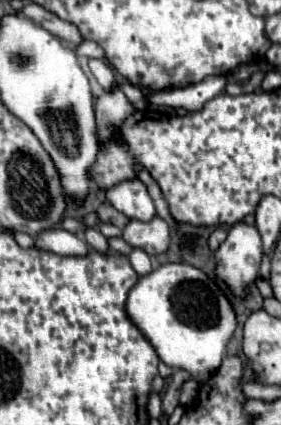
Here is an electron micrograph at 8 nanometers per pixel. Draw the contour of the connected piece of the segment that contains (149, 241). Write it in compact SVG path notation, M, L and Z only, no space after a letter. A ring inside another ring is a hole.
M153 218L151 222L131 220L123 228L123 240L133 246L145 250L149 256L161 254L169 246L169 226L161 218Z

